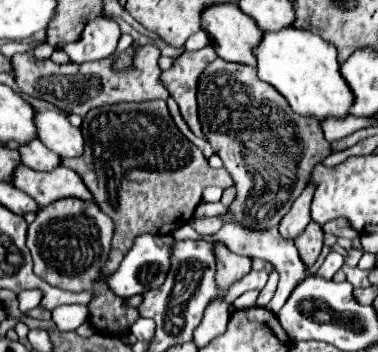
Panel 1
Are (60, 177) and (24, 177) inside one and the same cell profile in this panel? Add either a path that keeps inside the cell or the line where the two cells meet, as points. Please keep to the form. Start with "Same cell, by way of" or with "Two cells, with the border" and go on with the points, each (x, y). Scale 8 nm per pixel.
Same cell, by way of (42, 175)

